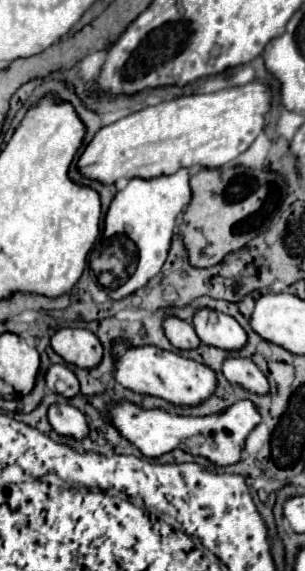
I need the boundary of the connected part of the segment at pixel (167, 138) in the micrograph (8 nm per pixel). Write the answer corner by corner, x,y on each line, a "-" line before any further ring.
262,82
144,106
100,128
80,154
76,168
82,176
100,184
114,184
118,178
148,180
192,166
222,168
240,156
264,130
264,114
268,110
270,92

